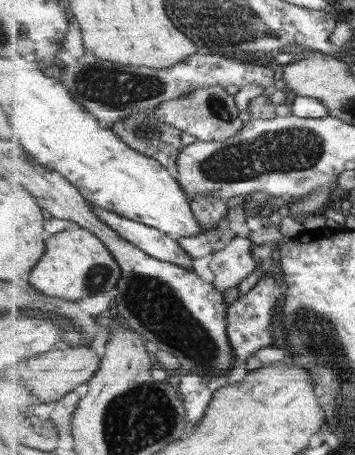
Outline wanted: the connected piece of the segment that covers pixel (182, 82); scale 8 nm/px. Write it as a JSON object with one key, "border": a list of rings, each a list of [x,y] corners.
{"border":[[[85,51],[75,63],[65,64],[66,69],[59,77],[71,93],[86,107],[87,111],[95,114],[104,126],[111,127],[123,117],[132,113],[151,111],[161,103],[177,99],[182,95],[193,93],[204,87],[229,87],[235,85],[243,89],[247,85],[258,85],[267,89],[275,83],[275,71],[271,67],[247,65],[235,61],[235,79],[231,73],[231,58],[221,54],[211,54],[199,51],[191,60],[178,63],[169,69],[151,69],[150,67],[137,67],[136,65],[119,65],[113,61],[103,61],[96,55]]]}

